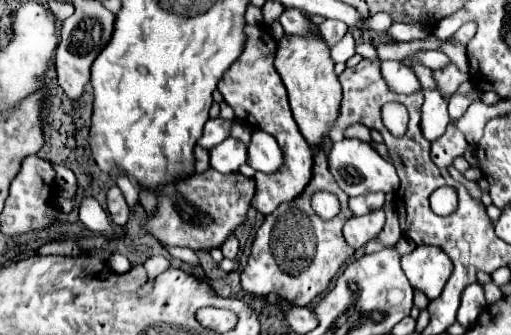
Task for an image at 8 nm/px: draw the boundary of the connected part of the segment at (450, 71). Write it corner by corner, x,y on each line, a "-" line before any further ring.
449,62
445,68
433,70
433,78
435,78
435,82
441,86
439,92
441,92
443,96
455,94
455,90
459,88
459,84
465,82
465,80
469,80
469,76
461,76
461,72
455,68
453,62

